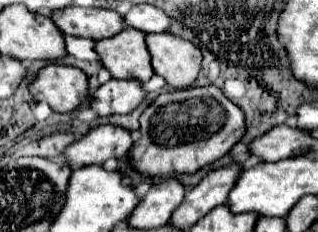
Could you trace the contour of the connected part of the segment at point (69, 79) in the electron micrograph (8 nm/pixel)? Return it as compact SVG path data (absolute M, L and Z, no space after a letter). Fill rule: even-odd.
M50 63L34 77L30 93L58 113L72 113L88 95L88 77L78 67Z

